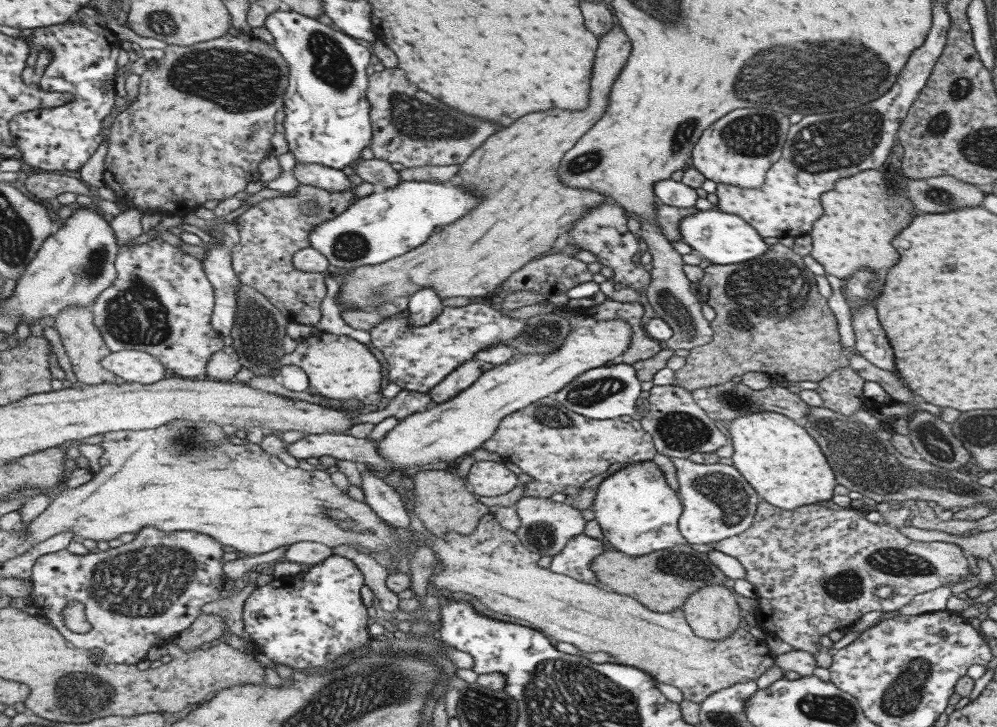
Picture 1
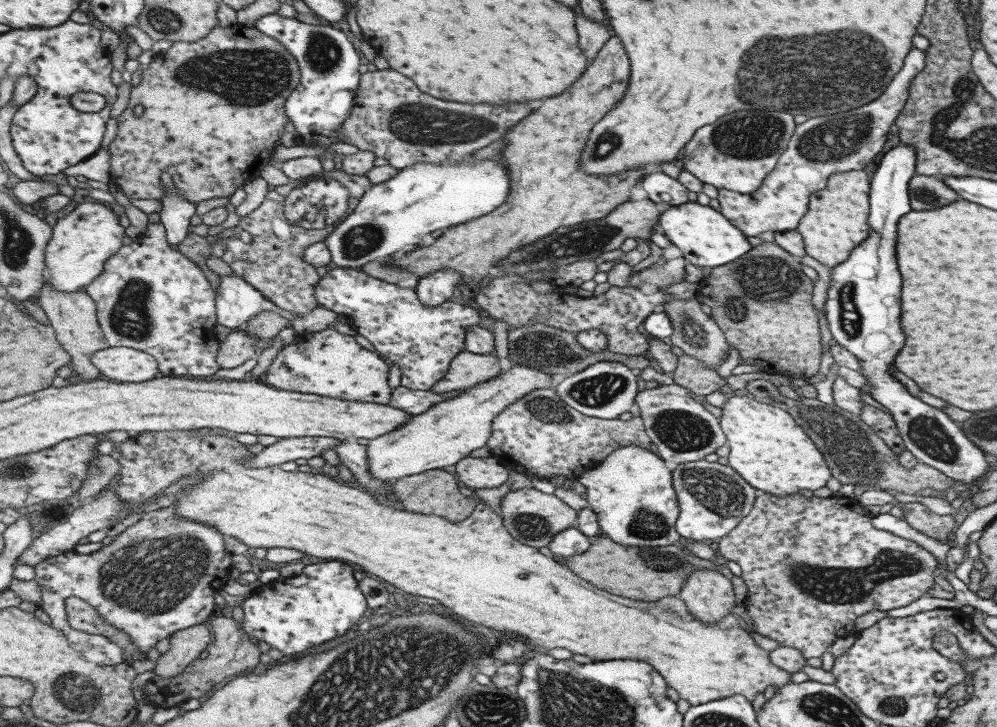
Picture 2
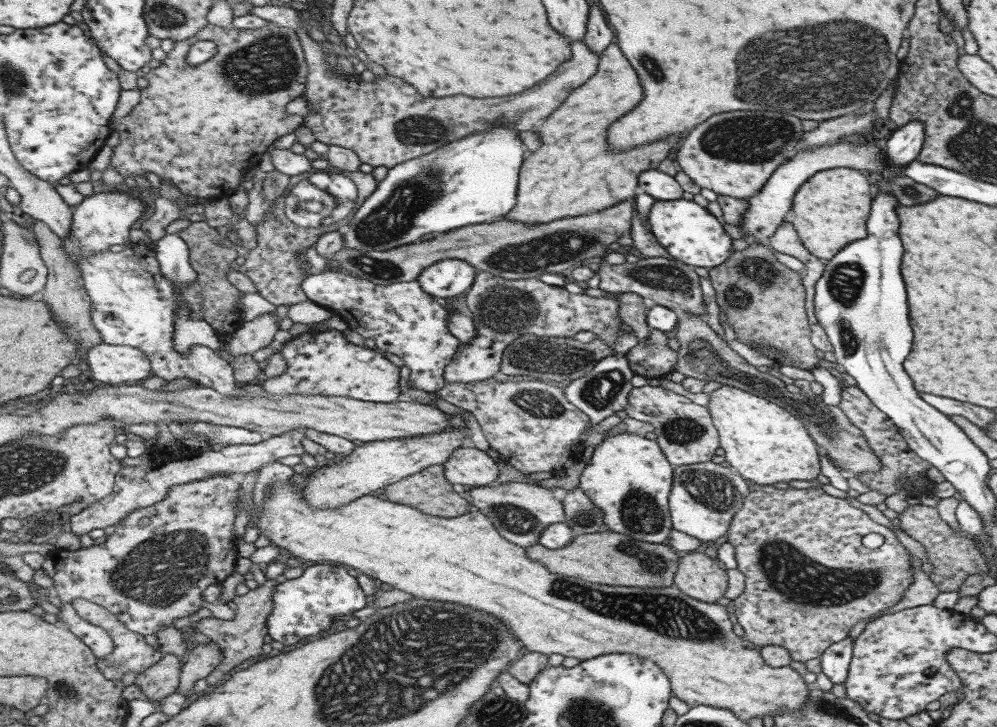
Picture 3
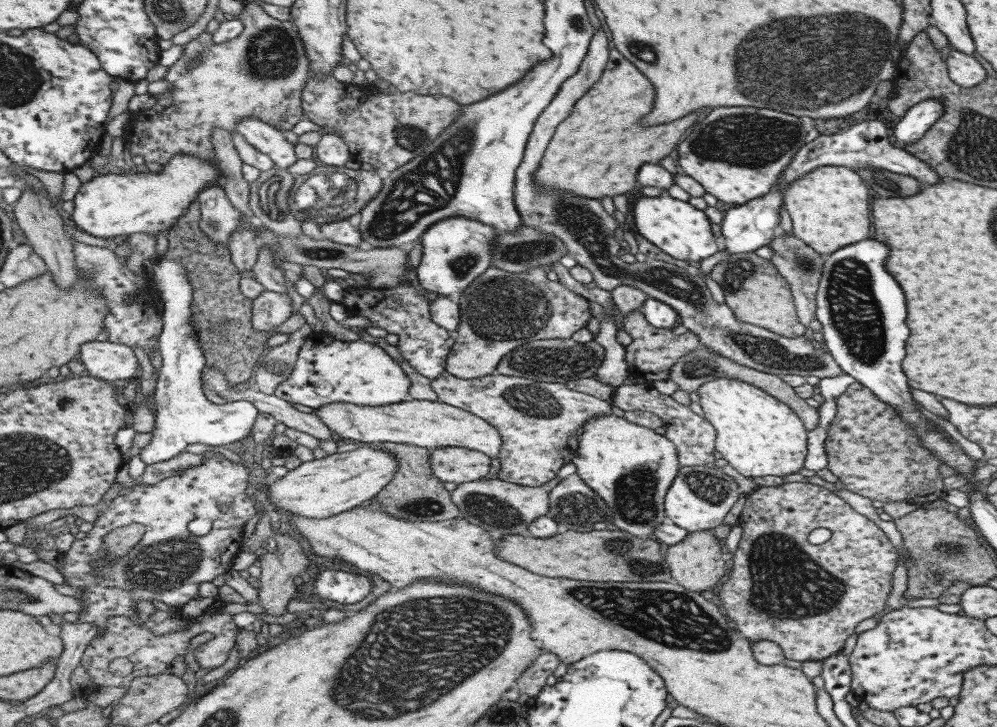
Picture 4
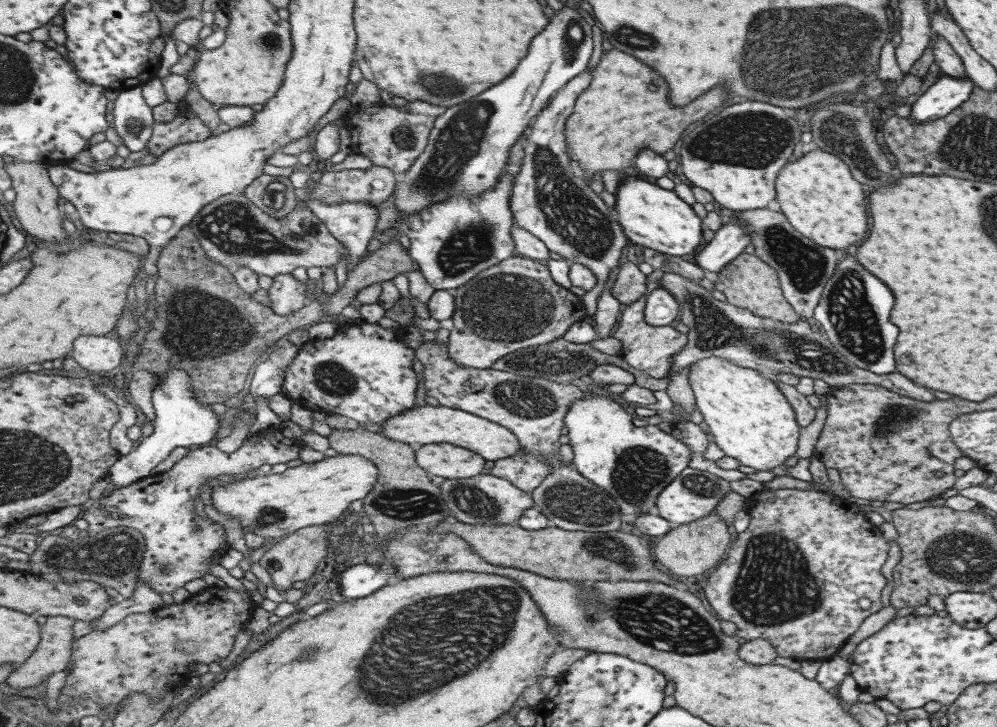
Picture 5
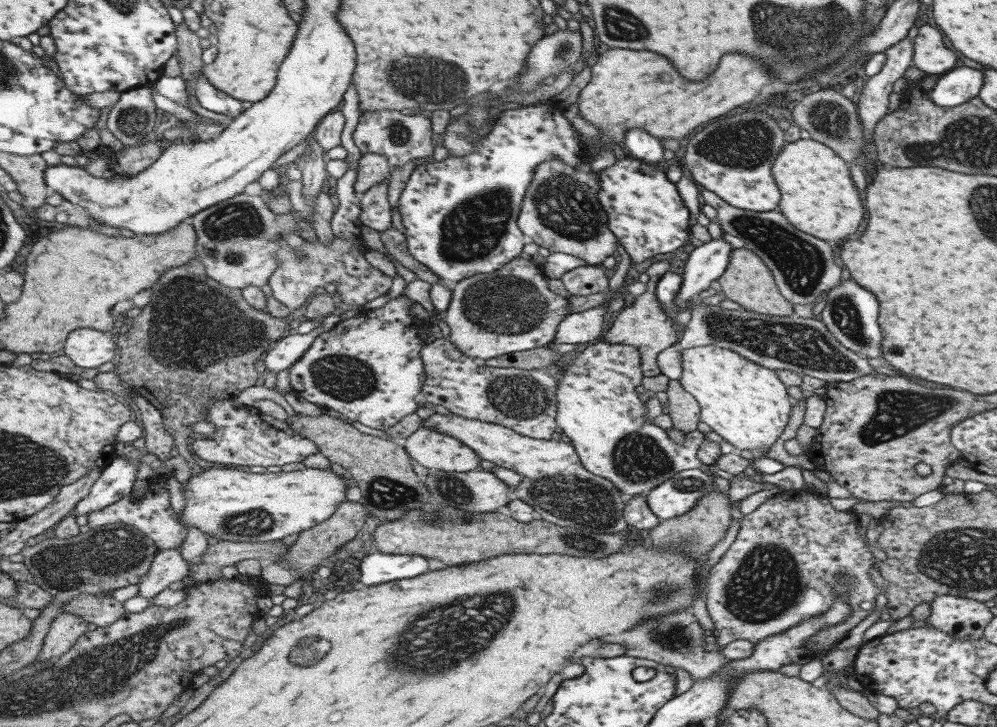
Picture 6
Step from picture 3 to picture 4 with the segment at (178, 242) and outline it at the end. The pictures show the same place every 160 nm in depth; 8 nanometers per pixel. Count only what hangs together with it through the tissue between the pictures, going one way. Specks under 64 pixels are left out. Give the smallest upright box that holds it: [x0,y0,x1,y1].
[139,252,260,465]

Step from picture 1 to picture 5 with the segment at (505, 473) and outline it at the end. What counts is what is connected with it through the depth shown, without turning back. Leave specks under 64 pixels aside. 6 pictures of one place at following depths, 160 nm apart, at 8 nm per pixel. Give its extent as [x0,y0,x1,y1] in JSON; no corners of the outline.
[414,443,485,478]

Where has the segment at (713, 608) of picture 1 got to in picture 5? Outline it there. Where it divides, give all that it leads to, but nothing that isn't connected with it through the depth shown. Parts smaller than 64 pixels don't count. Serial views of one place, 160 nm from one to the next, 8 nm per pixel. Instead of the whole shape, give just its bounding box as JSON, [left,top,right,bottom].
[652,511,729,576]

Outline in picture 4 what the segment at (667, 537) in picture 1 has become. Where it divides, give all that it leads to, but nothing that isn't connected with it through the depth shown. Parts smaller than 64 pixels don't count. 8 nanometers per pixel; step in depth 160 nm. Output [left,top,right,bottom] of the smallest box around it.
[571,410,679,537]

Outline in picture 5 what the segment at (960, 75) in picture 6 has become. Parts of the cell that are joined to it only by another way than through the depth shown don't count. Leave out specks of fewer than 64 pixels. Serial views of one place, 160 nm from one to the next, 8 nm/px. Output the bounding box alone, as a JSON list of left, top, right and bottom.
[907,75,972,123]

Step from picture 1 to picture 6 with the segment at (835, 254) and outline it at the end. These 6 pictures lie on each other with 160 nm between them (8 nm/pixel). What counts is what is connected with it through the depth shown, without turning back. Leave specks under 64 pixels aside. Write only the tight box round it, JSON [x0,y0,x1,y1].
[770,139,863,246]

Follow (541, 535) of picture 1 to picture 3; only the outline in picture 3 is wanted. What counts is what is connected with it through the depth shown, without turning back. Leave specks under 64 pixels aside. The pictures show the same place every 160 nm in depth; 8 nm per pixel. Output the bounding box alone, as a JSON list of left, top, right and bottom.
[465,481,565,548]

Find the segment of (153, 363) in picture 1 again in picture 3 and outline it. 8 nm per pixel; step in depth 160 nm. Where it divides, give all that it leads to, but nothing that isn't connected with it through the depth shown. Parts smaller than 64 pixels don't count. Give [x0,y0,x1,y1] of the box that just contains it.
[87,345,154,385]

